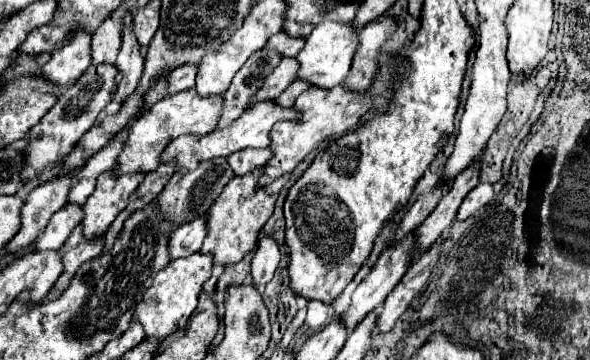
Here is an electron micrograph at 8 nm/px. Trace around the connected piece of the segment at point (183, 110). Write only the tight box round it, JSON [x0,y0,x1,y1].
[113,66,223,176]

